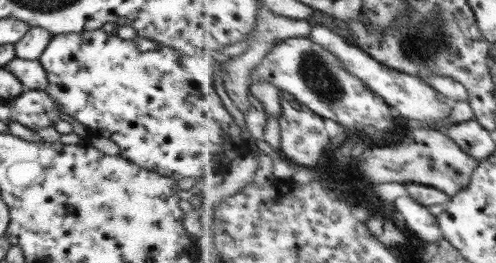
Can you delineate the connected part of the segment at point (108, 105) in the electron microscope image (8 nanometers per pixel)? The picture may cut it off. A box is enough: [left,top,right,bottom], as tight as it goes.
[39,29,253,179]

